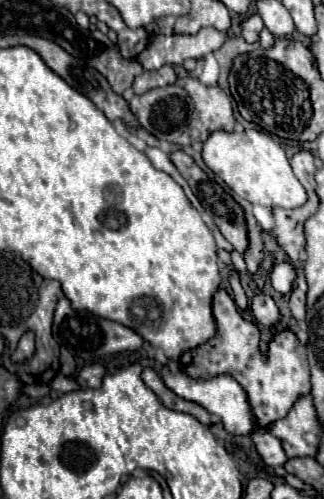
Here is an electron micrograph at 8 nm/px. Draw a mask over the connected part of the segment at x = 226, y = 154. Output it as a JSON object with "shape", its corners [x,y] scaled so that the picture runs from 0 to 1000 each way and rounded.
{"shape":[[[670,261],[657,265],[633,285],[627,285],[627,325],[694,365],[719,389],[756,397],[775,409],[778,429],[793,445],[809,455],[815,465],[815,451],[821,439],[830,439],[833,453],[843,453],[846,443],[836,443],[840,415],[867,413],[867,417],[923,417],[935,413],[935,405],[948,401],[941,377],[929,373],[929,365],[910,357],[892,321],[880,313],[880,301],[824,269],[806,261],[719,261],[719,265],[694,265],[694,261]]]}

